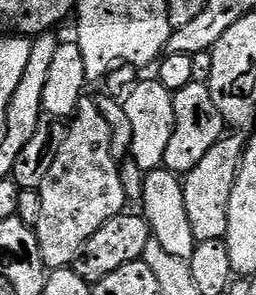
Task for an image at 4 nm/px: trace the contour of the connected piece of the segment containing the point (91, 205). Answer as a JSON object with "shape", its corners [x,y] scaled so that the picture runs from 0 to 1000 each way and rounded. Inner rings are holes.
{"shape":[[[336,329],[266,407],[215,559],[160,631],[168,712],[137,773],[152,858],[195,922],[281,908],[316,851],[418,753],[492,712],[465,546],[438,529],[438,444],[359,332]]]}

